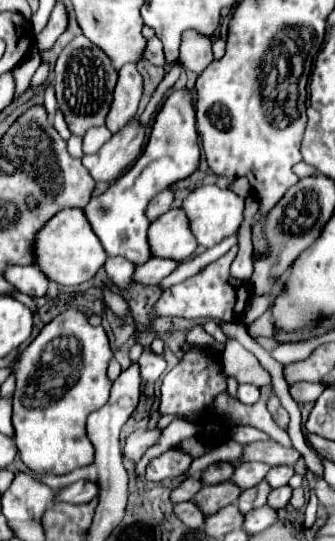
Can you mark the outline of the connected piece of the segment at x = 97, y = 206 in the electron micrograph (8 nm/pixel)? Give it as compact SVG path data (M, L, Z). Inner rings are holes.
M188 89L174 91L156 115L150 139L140 159L136 159L136 163L122 177L118 177L106 189L106 193L102 193L100 197L92 197L90 203L84 207L84 213L88 215L88 221L98 239L102 241L108 257L126 257L134 265L152 259L152 249L148 247L150 221L148 217L144 217L144 211L150 199L154 199L160 191L170 187L170 183L188 177L188 175L174 175L174 171L194 171L198 167L198 159L200 147L194 127L192 99L188 95ZM142 171L148 173L142 175Z

